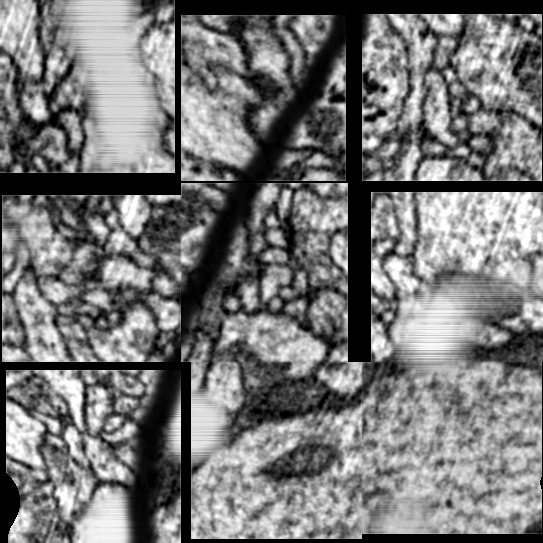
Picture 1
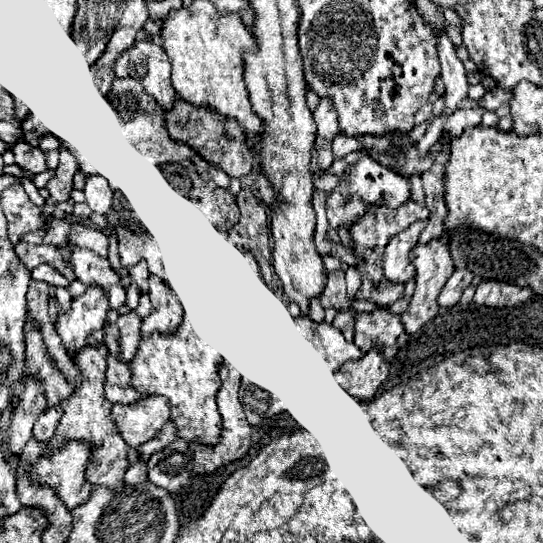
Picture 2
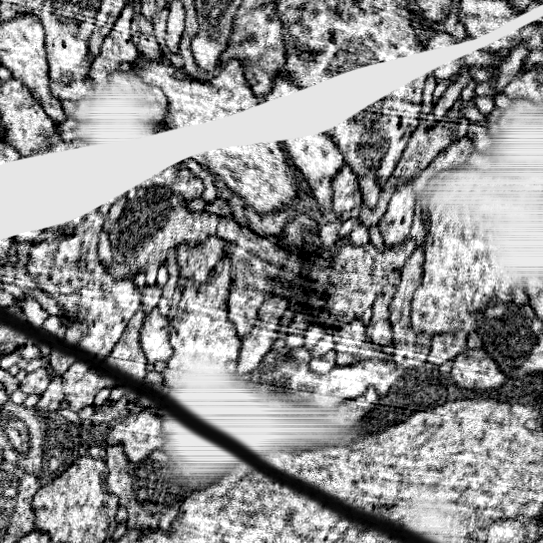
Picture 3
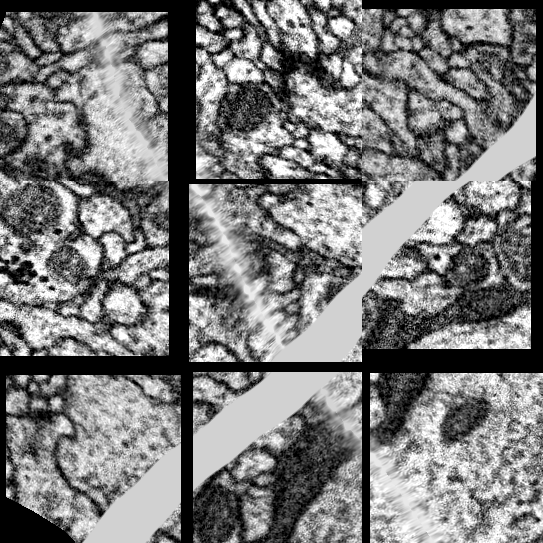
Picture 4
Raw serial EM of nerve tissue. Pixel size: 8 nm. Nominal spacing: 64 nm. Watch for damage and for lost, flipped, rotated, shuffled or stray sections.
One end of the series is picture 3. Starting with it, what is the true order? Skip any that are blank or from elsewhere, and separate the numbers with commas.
3, 4, 1, 2

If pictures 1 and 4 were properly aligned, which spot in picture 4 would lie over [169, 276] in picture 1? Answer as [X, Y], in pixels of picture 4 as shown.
[292, 125]

